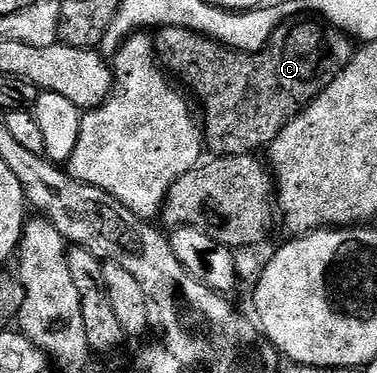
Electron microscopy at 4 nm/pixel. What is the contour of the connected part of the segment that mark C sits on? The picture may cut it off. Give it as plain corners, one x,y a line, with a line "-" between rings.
297,19
292,23
286,23
279,26
273,33
273,40
270,41
264,49
259,50
258,53
241,53
237,49
230,49
228,45
220,45
217,41
211,40
210,37
204,37
201,33
196,33
195,31
184,29
183,27
171,27
170,25
156,30
155,48
157,51
157,60
161,62
165,72
176,78
176,80
192,94
195,101
195,96
197,96
198,102
196,101
196,104
199,106
199,109
199,104
201,104
201,109
205,112
205,121
203,117
204,144
208,146
208,148
210,145
210,147
214,149
212,151
214,154
222,157
230,157
231,155
247,155
248,153
256,154
258,151
264,150
266,147
272,145
274,139
279,135
279,131
283,131
283,127
287,127
287,123
294,121
294,119
297,118
299,114
301,114
303,110
305,110
306,107
308,107
309,104
311,104
311,102
313,102
313,100
315,100
315,98
350,65
353,61
355,52
355,41
349,34
341,32
340,29
333,28
332,25
324,24
320,20

